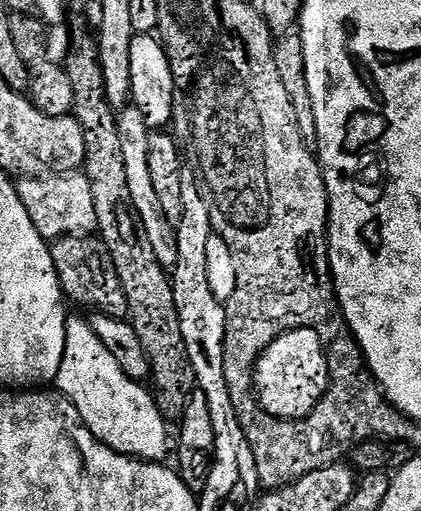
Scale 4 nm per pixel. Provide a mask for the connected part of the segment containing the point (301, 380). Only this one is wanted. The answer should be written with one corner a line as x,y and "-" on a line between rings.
289,330
268,344
254,373
254,389
261,407
275,420
303,420
311,413
325,387
327,354
311,331

